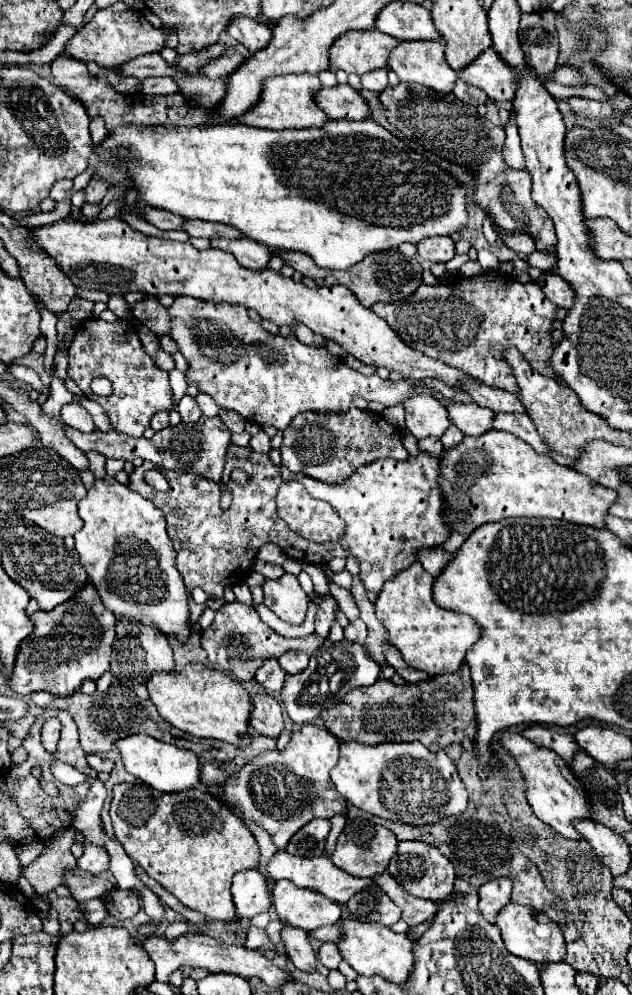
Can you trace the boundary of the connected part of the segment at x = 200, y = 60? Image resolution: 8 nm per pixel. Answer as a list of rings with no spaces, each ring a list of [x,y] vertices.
[[[215,43],[199,53],[191,53],[191,55],[179,55],[177,57],[177,67],[183,69],[183,71],[189,71],[189,73],[195,73],[201,65],[205,65],[207,61],[211,61],[213,57],[219,57],[223,51],[225,51],[225,43]]]

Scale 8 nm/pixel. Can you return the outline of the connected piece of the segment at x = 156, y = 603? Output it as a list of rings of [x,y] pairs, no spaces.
[[[103,477],[95,479],[93,487],[87,491],[87,497],[79,503],[79,517],[85,525],[75,535],[75,549],[83,569],[89,575],[89,581],[95,585],[99,597],[103,599],[103,605],[113,611],[119,621],[127,619],[133,625],[155,627],[169,641],[187,643],[191,637],[187,591],[183,577],[175,567],[175,549],[165,531],[165,517],[159,507],[131,491],[127,485],[121,485],[115,477]]]

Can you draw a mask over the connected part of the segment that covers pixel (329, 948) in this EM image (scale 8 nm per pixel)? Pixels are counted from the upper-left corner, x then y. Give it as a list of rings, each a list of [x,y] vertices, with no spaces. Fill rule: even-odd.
[[[323,943],[319,947],[319,959],[327,969],[337,969],[337,965],[343,957],[339,955],[339,949],[337,949],[335,943]]]

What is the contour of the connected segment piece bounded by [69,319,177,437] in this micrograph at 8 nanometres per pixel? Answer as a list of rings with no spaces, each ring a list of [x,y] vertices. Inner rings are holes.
[[[87,319],[77,331],[69,345],[69,377],[81,387],[81,391],[97,401],[111,419],[115,431],[141,437],[149,427],[153,413],[173,411],[177,401],[173,399],[169,373],[159,369],[153,359],[143,351],[141,341],[127,321],[105,323],[101,319]],[[95,377],[105,377],[111,381],[113,391],[107,397],[101,397],[91,391],[91,381]]]

